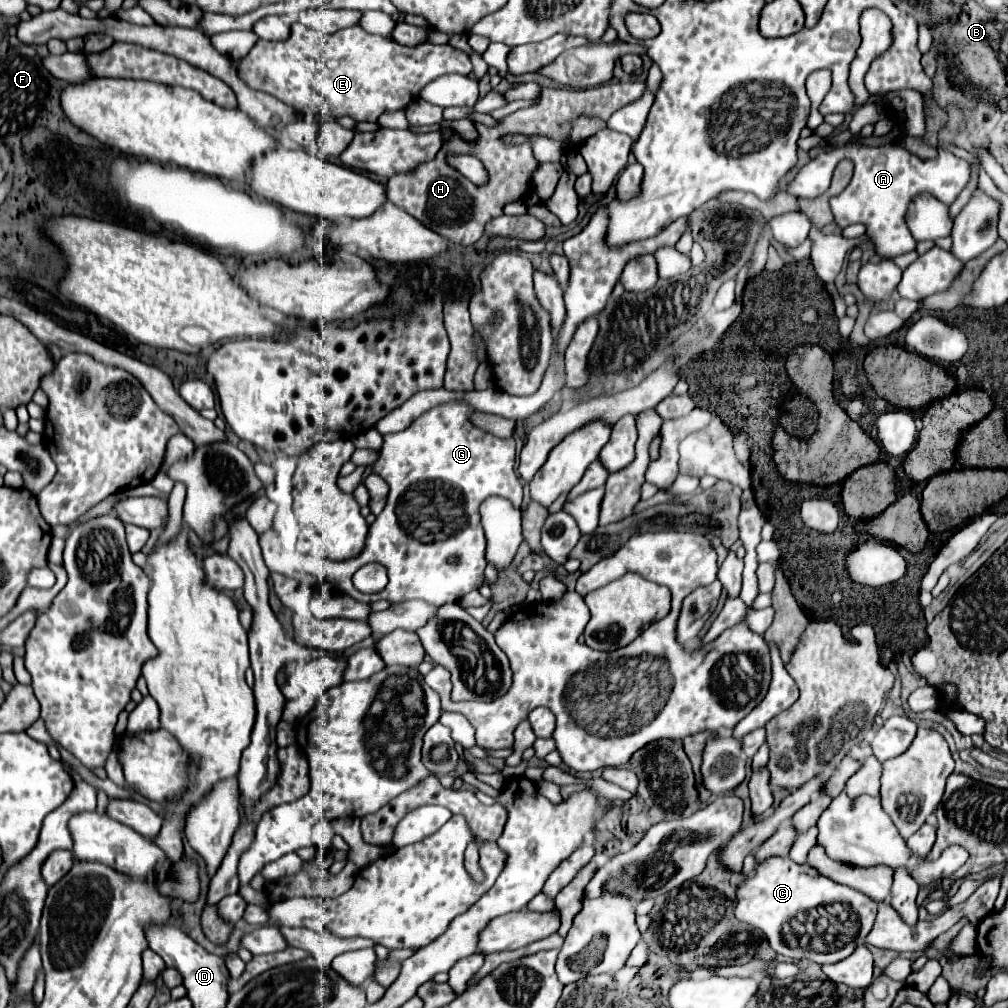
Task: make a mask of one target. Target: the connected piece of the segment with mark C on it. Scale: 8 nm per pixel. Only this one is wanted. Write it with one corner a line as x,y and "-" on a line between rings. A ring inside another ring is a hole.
768,858
762,864
758,864
756,876
744,880
738,886
736,894
738,894
736,918
762,930
776,952
794,952
794,948
790,948
784,940
784,924
788,924
798,912
838,904
840,906
838,912
846,912
846,916
850,914
850,920
866,920
866,934
872,930
878,912
878,904
868,896
848,886
836,884
834,880
818,874
818,870
812,868
810,864
796,864
790,858

